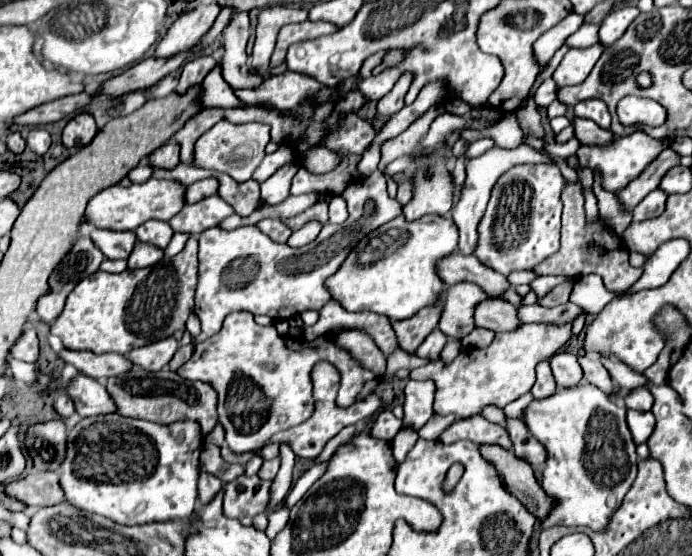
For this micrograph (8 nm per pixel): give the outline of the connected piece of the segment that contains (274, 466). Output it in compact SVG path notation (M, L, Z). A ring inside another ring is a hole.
M274 458L274 460L264 460L262 468L258 470L258 476L260 476L262 480L274 480L278 468L280 468L280 460L278 460L278 458Z

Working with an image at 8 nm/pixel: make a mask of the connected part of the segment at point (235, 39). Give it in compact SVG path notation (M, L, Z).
M236 12L230 24L222 32L222 48L224 56L220 60L222 78L236 88L256 88L262 78L252 76L246 66L246 42L250 36L250 20L248 12Z

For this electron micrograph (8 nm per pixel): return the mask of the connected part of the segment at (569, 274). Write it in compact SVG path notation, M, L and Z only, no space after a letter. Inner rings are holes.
M566 182L566 188L562 190L562 218L564 218L564 234L562 234L562 248L538 268L532 268L534 274L554 274L554 276L566 276L566 278L582 278L588 274L598 274L604 280L604 286L612 292L624 292L628 290L640 276L642 268L634 268L628 262L628 250L622 248L622 240L614 236L600 220L588 222L584 212L584 186L582 182Z

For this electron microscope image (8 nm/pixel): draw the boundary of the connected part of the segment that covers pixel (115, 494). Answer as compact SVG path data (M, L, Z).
M120 414L82 418L68 434L68 454L60 466L60 484L66 494L66 502L106 516L118 524L150 524L188 518L196 508L196 482L200 474L202 436L200 426L192 420L174 422L170 426L124 418Z

